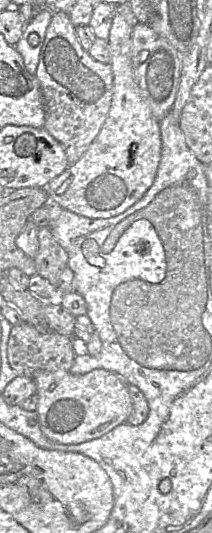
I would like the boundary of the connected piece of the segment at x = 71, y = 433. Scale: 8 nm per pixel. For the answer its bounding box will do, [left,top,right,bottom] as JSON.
[32,369,133,444]

